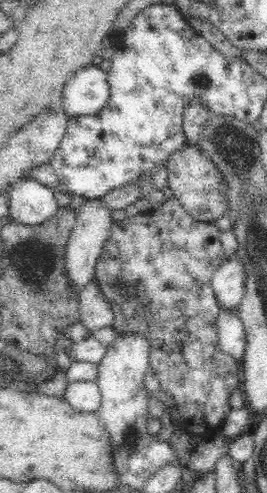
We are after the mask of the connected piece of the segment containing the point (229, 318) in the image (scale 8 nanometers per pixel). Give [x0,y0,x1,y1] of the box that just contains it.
[217,308,246,363]

